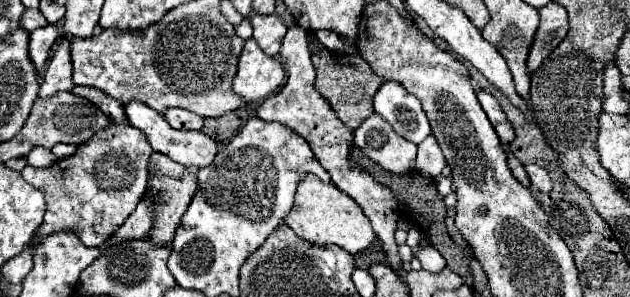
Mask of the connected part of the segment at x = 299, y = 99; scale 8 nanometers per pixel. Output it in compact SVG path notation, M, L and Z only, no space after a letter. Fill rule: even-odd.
M295 25L287 31L287 35L283 39L283 45L281 45L279 57L281 57L281 63L287 71L287 83L279 93L269 95L259 105L257 117L263 119L263 121L269 121L269 123L277 121L277 123L285 125L287 129L291 129L293 133L301 135L309 143L315 159L327 169L327 173L331 177L331 183L337 185L343 193L347 193L351 199L355 199L363 207L363 213L369 215L373 231L383 241L383 249L389 257L389 265L395 271L399 271L401 269L401 259L397 255L397 243L395 243L395 237L393 237L395 229L397 229L397 201L395 201L395 195L389 191L389 187L381 185L369 173L365 173L357 163L351 163L353 131L339 121L339 117L333 113L327 99L323 99L315 91L315 67L311 63L307 31L303 27Z

